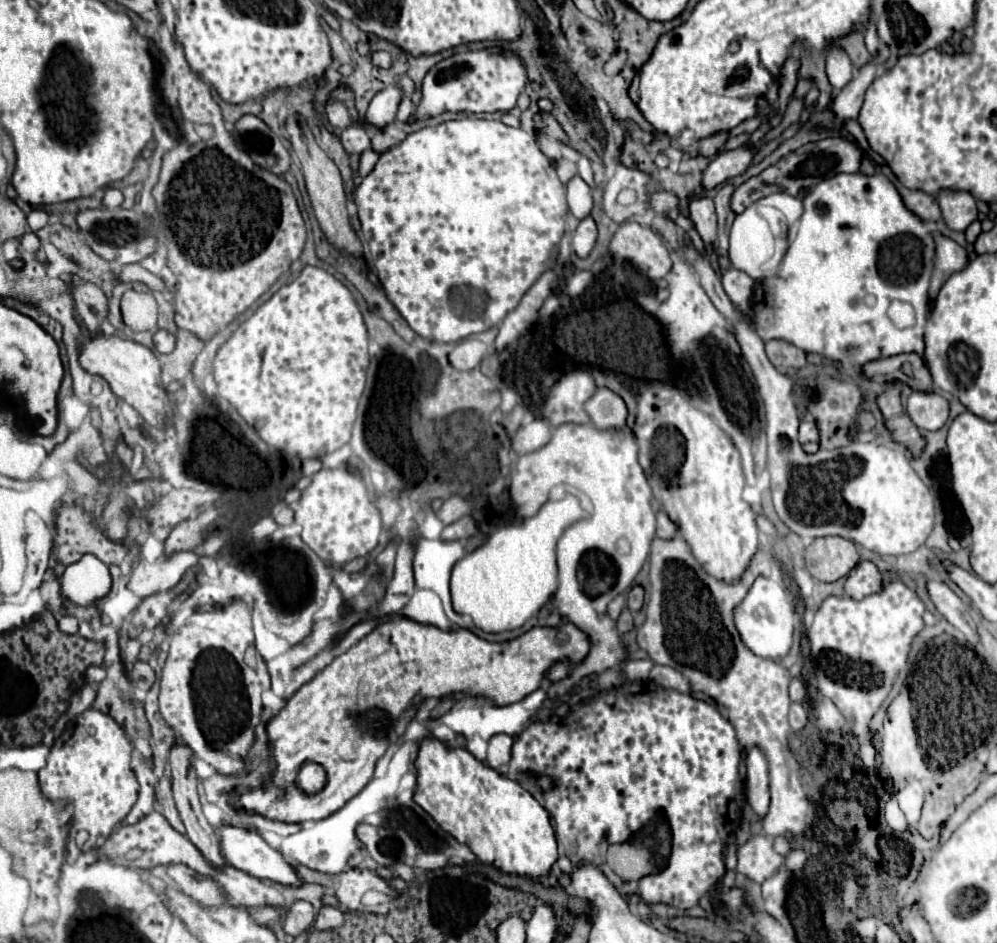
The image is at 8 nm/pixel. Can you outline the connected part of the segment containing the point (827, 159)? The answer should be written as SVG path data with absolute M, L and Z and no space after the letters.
M821 139L817 143L807 143L807 145L799 147L797 151L791 151L785 157L781 157L775 165L767 167L759 175L749 177L745 183L735 187L735 191L731 195L731 201L729 201L731 211L735 215L739 215L749 205L753 205L755 201L763 199L763 197L767 197L771 193L787 193L787 195L799 197L799 193L803 189L809 189L809 187L821 183L821 179L829 179L829 177L833 177L837 173L857 171L859 161L861 161L861 151L853 143L849 143L845 139Z

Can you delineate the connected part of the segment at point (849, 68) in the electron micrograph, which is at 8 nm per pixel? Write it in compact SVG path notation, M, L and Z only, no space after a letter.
M831 49L825 59L825 71L833 89L845 87L853 79L853 63L841 49Z

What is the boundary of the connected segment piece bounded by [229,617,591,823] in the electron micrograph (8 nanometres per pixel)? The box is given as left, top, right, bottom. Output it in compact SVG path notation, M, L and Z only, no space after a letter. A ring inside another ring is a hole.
M393 617L385 623L379 623L365 639L353 645L347 653L335 657L325 669L321 669L311 681L307 681L265 725L269 747L273 753L273 769L265 775L265 783L261 787L251 791L229 791L233 807L237 811L245 809L249 813L257 813L261 817L283 823L325 819L339 811L373 779L375 763L381 759L389 745L389 741L381 733L375 735L371 731L365 731L353 717L349 717L351 713L365 713L373 707L379 707L385 709L393 719L397 719L405 709L413 707L413 697L417 693L423 699L429 699L461 691L473 697L493 699L493 703L515 703L517 699L523 699L541 685L549 665L559 659L569 659L577 665L585 659L589 649L589 637L573 623L563 623L559 627L533 627L527 633L503 643L485 641L469 629L441 631L433 625L419 625L407 617ZM305 763L319 763L327 771L327 783L315 795L307 795L297 787L297 773Z

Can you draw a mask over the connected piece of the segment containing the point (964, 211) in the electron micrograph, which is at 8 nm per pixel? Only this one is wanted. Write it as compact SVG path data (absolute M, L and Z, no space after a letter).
M941 189L937 193L937 201L943 211L943 221L947 223L949 229L965 231L967 225L977 219L975 197L969 191Z

